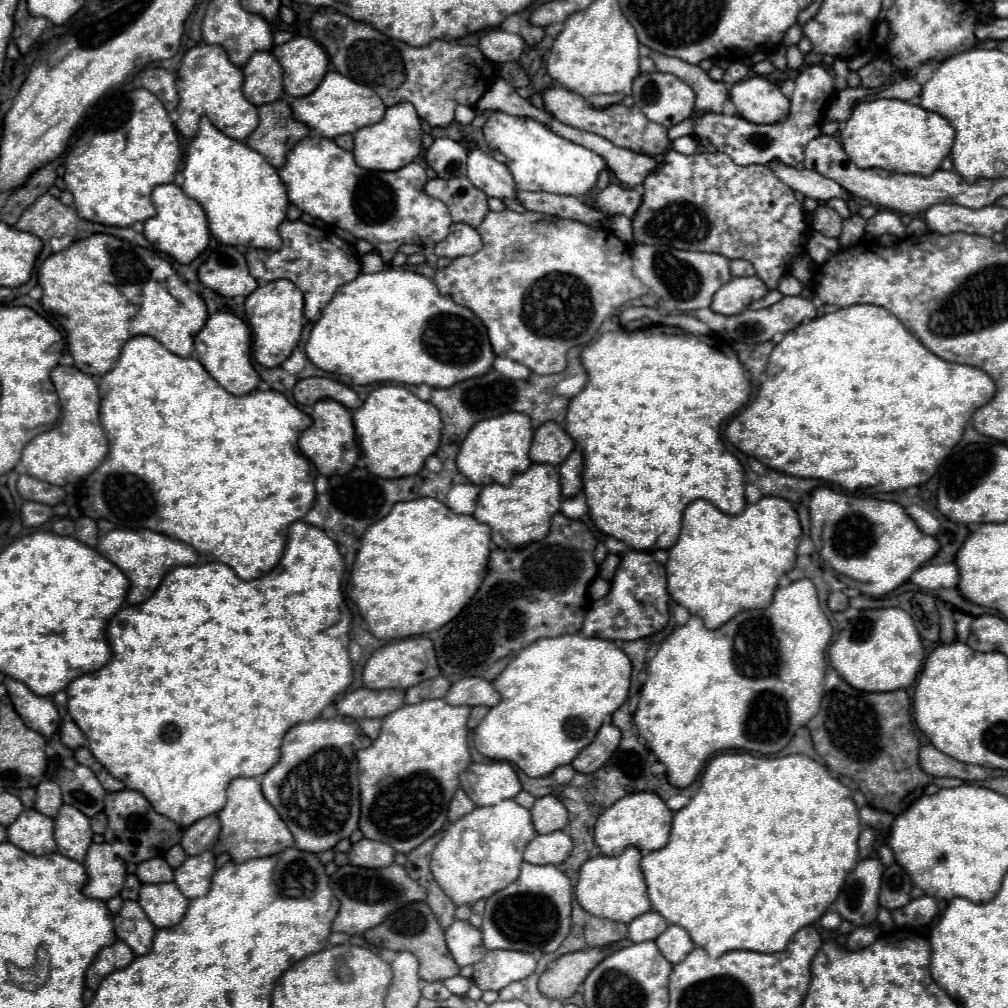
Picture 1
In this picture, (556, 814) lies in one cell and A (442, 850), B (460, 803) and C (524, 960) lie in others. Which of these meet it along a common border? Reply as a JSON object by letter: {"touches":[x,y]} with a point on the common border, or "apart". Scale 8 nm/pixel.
{"A":{"touches":[533,822]},"B":"apart","C":"apart"}

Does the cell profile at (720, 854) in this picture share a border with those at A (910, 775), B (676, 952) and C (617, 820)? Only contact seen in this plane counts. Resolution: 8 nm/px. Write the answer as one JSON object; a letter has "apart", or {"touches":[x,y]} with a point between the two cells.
{"A":{"touches":[829,770]},"B":{"touches":[686,930]},"C":{"touches":[668,837]}}

